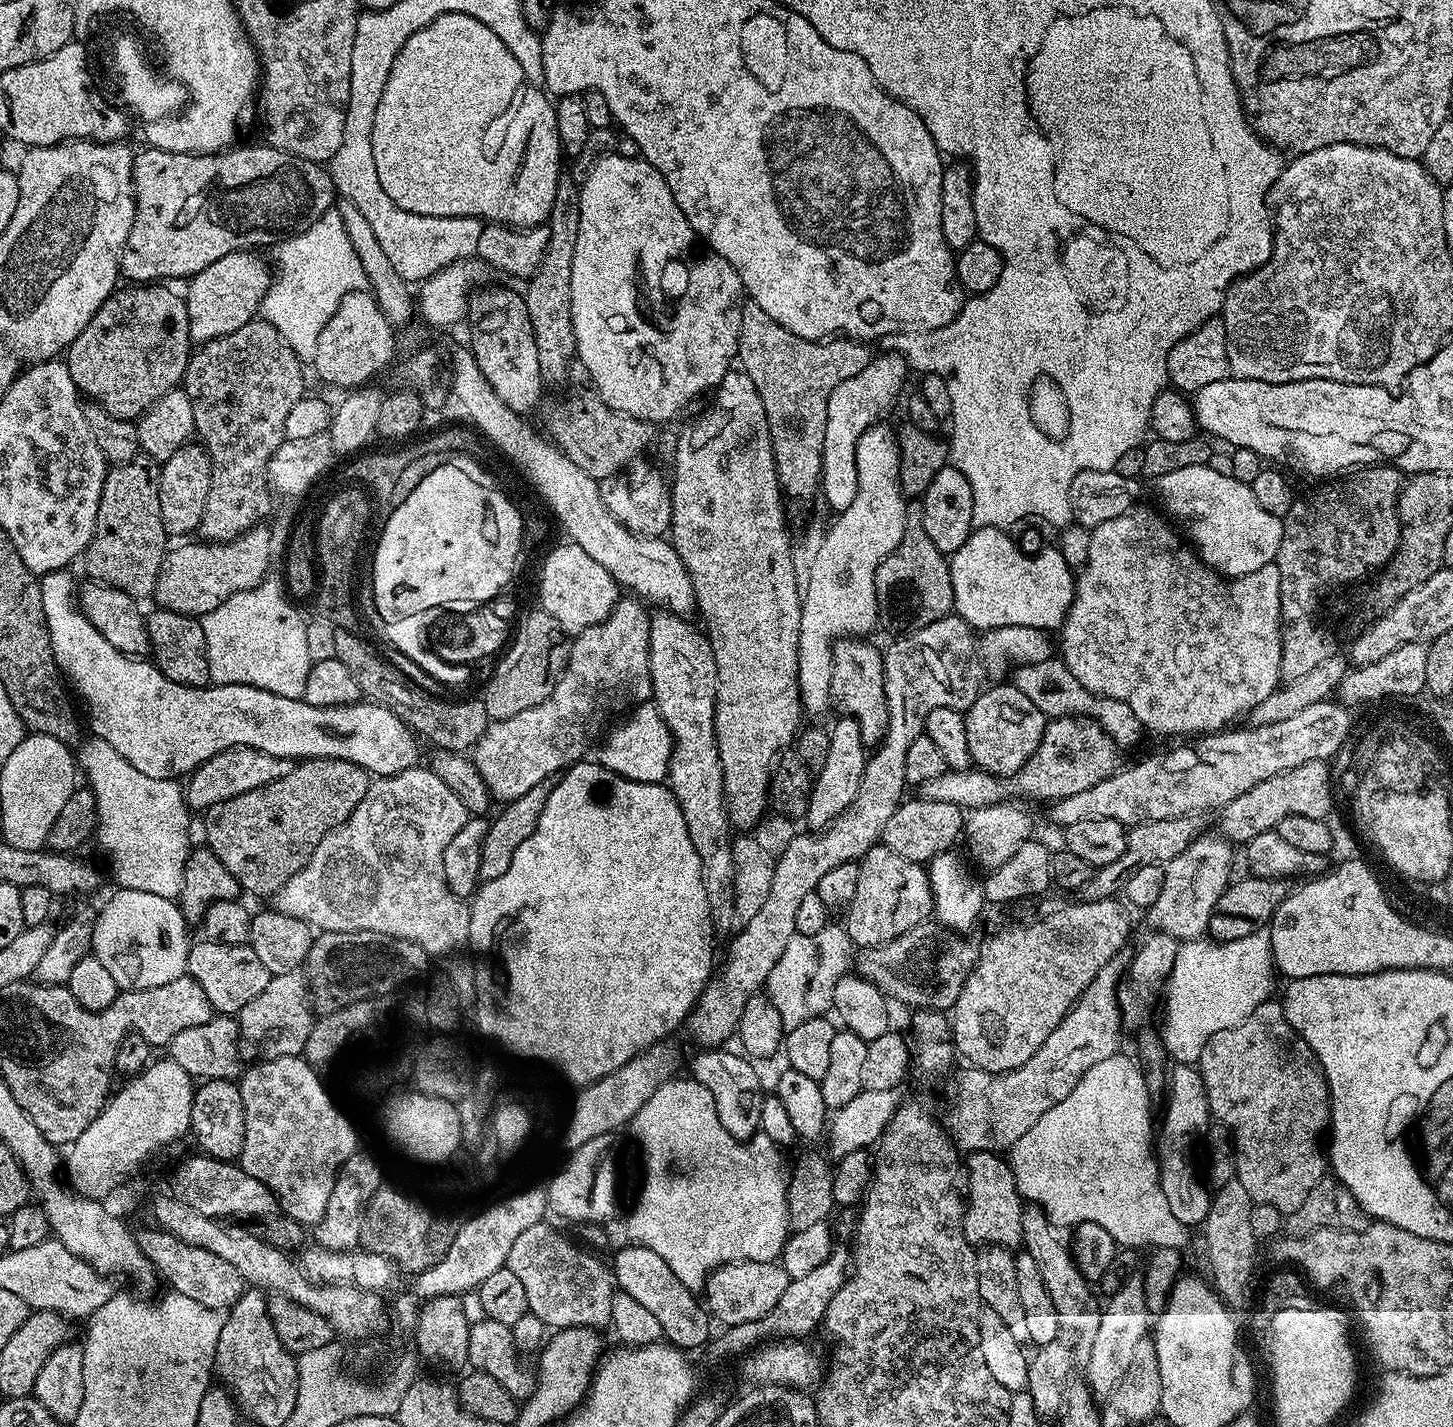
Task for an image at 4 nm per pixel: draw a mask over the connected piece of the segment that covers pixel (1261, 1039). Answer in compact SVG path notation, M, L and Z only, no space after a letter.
M1273 998L1262 1002L1262 1006L1254 1009L1250 1018L1246 1018L1246 1022L1242 1022L1230 1030L1222 1030L1218 1034L1214 1034L1202 1050L1198 1071L1204 1080L1211 1119L1223 1124L1232 1133L1232 1143L1236 1150L1236 1180L1242 1182L1242 1186L1246 1186L1246 1194L1250 1194L1250 1198L1255 1203L1269 1204L1285 1214L1298 1210L1298 1206L1302 1206L1306 1194L1310 1194L1310 1190L1314 1190L1314 1186L1319 1180L1325 1179L1326 1176L1326 1156L1322 1151L1322 1144L1320 1148L1320 1131L1323 1128L1325 1131L1329 1127L1330 1101L1324 1070L1321 1068L1314 1050L1310 1050L1308 1043L1288 1024L1286 1014L1282 1010L1281 1001Z

